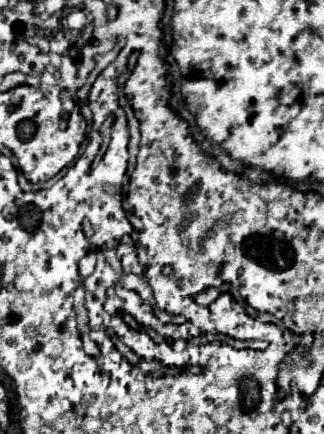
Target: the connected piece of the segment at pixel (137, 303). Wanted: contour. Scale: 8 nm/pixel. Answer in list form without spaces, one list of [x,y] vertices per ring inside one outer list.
[[[126,289],[126,295],[118,295],[118,291],[117,292],[117,296],[121,299],[125,299],[125,311],[126,313],[130,314],[135,320],[138,321],[142,321],[142,323],[144,323],[144,321],[146,321],[146,325],[148,325],[148,327],[151,327],[153,329],[156,330],[156,316],[154,315],[152,309],[150,306],[147,306],[147,304],[145,304],[141,298],[139,298],[139,294],[137,292],[135,292],[134,290],[128,290]]]

